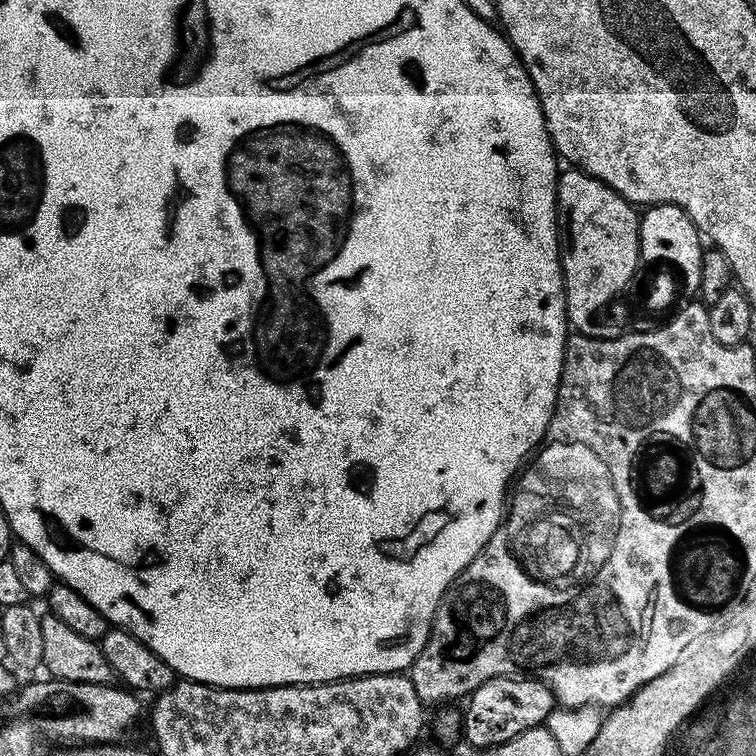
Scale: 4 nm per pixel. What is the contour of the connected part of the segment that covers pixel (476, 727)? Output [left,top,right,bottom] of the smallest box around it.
[462,676,557,750]

